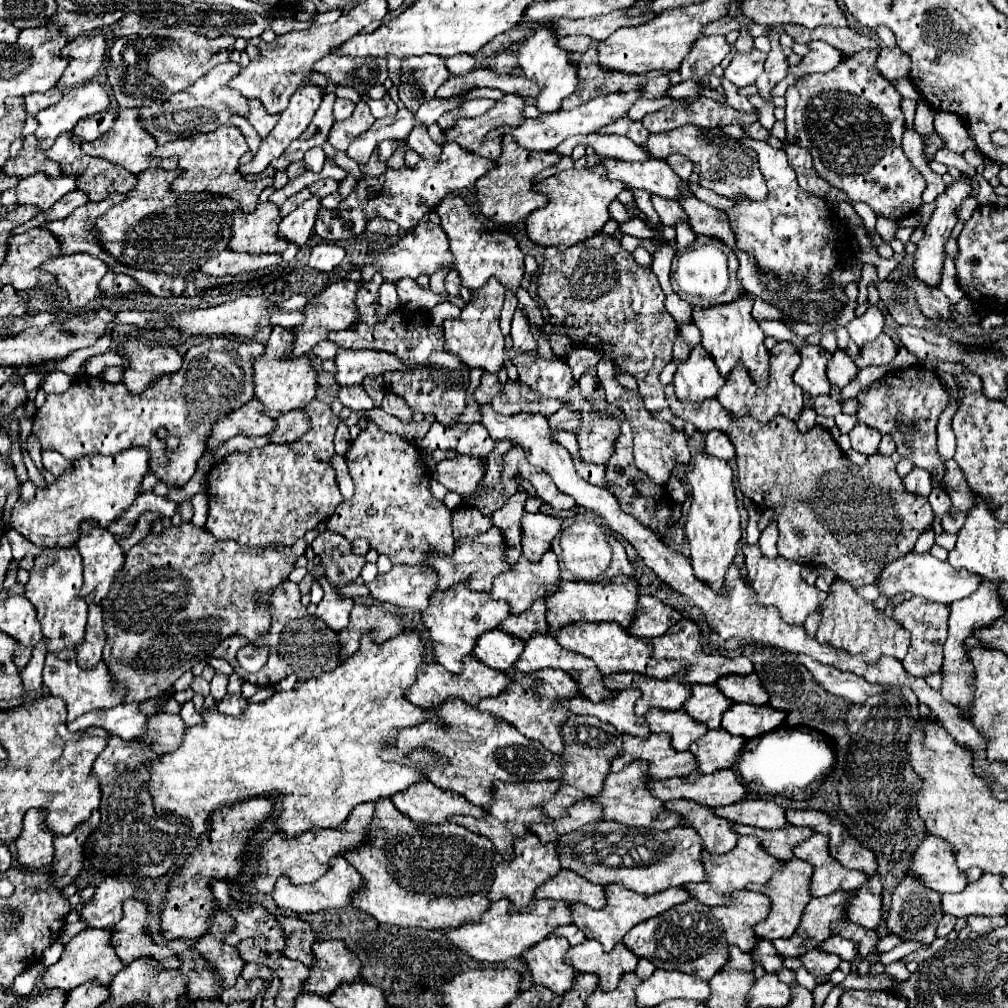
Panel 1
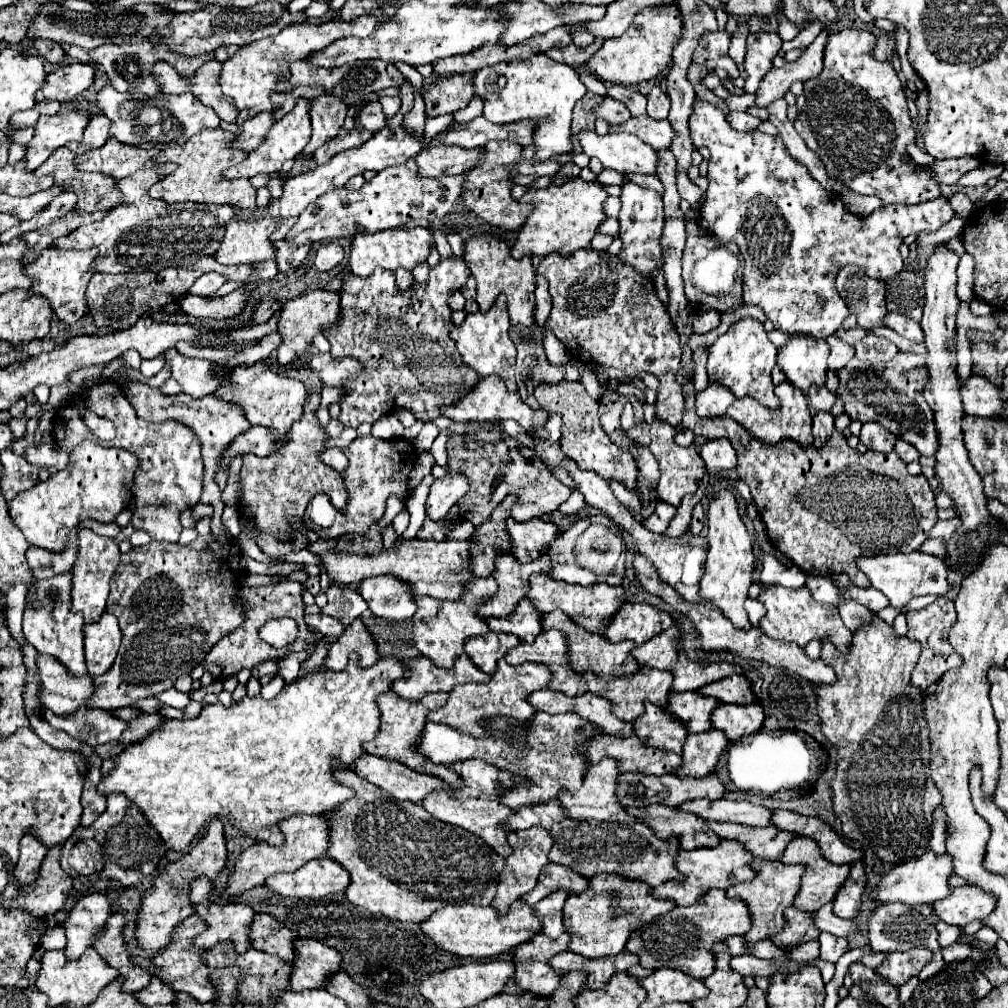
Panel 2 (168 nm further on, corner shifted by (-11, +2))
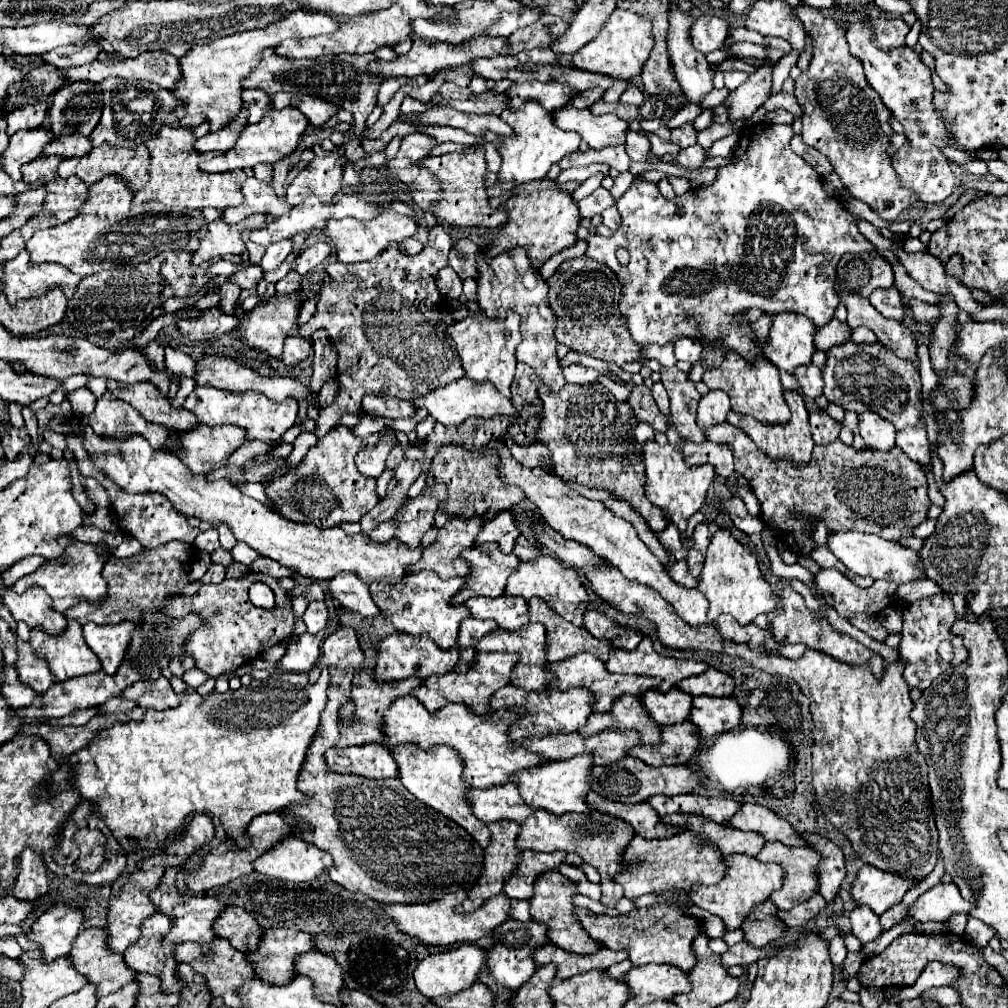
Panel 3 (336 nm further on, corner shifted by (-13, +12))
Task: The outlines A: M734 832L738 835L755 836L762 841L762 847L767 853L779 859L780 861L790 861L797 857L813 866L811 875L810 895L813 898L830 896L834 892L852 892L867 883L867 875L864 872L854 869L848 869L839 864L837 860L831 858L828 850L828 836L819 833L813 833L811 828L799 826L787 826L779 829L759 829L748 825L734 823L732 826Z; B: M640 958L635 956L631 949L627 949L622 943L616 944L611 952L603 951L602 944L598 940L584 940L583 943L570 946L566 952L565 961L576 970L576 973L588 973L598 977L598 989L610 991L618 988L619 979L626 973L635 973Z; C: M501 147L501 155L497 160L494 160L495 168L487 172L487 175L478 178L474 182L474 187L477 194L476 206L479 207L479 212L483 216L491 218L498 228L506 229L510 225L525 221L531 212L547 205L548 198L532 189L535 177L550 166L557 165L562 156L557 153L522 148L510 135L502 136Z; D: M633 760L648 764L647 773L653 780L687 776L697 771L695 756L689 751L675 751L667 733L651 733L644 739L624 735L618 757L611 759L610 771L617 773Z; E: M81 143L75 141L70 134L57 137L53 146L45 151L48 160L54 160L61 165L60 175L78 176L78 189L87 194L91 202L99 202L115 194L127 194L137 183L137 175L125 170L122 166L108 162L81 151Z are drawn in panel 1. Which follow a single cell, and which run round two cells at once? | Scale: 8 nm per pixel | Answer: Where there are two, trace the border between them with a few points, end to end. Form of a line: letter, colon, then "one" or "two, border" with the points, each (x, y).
A: two, border (813, 834), (807, 836), (792, 848), (794, 856)
B: one
C: one
D: one
E: one

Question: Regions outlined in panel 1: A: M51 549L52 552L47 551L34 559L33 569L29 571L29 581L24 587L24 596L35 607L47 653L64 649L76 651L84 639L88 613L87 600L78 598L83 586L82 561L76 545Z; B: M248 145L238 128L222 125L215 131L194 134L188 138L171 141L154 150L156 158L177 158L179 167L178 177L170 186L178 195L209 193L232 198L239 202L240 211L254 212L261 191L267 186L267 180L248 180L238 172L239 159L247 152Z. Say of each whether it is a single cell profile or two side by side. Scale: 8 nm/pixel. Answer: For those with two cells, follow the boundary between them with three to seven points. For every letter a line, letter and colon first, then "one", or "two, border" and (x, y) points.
A: one
B: one

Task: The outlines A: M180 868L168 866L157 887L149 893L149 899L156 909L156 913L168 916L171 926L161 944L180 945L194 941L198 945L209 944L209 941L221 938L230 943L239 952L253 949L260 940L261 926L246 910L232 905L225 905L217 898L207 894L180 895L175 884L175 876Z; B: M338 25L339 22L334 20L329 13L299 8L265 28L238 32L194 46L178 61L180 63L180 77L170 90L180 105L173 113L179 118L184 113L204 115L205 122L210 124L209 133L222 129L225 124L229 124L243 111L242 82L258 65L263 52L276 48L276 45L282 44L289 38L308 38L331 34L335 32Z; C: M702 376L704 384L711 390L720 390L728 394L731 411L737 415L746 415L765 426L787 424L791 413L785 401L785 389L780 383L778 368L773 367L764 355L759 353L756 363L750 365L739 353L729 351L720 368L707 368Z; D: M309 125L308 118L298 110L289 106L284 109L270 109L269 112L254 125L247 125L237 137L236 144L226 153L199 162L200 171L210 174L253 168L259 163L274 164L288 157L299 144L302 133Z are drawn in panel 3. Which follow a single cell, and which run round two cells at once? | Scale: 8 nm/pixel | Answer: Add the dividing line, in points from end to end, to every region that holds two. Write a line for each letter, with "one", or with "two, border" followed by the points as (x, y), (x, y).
A: two, border (225, 905), (211, 923), (211, 929), (216, 936)
B: one
C: one
D: one

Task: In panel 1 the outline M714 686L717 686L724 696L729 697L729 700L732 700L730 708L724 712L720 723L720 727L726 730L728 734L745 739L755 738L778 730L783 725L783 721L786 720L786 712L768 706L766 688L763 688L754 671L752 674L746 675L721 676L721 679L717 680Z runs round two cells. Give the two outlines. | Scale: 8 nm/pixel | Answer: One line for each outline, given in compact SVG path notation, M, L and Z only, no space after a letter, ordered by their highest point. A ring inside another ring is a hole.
M754 671L746 675L721 676L714 686L717 686L724 696L729 697L732 703L747 703L754 706L768 704L766 688L763 688Z
M731 703L724 712L720 727L728 734L745 739L759 737L778 730L786 720L786 712L775 710L768 704L754 706L747 703Z

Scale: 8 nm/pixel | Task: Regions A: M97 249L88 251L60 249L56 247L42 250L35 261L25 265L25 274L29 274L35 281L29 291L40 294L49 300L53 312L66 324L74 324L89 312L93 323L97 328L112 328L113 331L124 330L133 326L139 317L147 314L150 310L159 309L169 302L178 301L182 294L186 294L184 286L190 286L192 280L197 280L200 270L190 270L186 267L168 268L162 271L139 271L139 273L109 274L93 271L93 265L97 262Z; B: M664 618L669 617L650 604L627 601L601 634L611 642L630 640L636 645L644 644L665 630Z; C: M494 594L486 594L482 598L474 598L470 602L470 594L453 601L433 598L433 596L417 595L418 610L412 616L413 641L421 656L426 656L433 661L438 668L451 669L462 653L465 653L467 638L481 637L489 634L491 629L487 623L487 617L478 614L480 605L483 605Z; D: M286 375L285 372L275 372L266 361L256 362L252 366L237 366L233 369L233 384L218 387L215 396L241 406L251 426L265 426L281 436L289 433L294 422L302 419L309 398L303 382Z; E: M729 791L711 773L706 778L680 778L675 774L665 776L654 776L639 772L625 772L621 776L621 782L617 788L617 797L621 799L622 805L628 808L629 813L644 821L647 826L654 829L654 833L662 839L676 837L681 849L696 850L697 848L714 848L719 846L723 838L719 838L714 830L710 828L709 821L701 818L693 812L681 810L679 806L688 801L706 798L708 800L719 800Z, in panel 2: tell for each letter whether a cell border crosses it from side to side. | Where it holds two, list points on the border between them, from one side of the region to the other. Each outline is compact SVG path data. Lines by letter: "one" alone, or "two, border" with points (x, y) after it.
A: two, border (95, 273), (87, 282), (85, 291), (88, 311)
B: one
C: one
D: one
E: two, border (678, 807), (653, 802), (641, 807), (630, 806), (628, 808)

